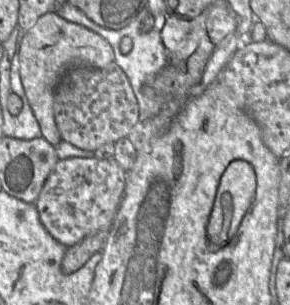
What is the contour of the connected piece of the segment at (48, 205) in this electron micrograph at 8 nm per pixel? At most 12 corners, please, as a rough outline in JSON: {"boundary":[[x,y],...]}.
{"boundary":[[115,159],[58,160],[35,201],[67,248],[109,230],[125,174]]}

